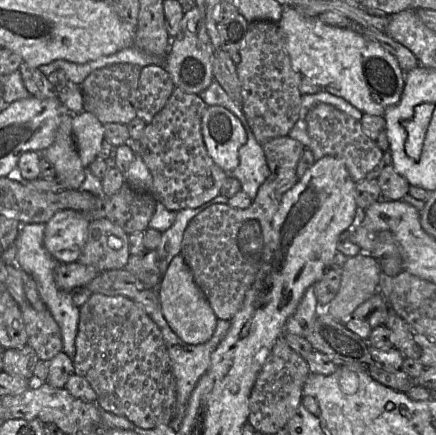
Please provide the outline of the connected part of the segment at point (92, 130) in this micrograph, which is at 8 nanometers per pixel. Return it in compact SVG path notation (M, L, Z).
M91 113L73 114L72 131L81 162L85 168L96 159L104 139L104 125Z

